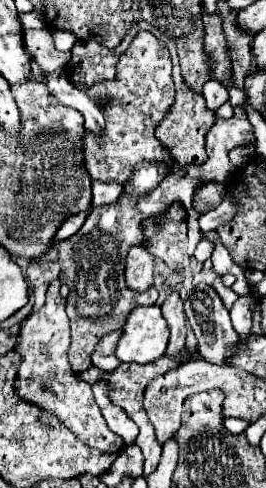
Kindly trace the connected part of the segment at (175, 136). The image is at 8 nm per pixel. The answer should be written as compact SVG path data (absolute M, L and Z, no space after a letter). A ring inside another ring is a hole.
M138 22L136 26L132 26L130 32L128 32L128 36L126 36L124 40L132 40L138 30L150 31L159 40L165 42L170 51L173 63L172 79L174 86L176 86L176 102L172 104L172 110L170 110L170 114L164 118L164 122L160 122L160 126L156 126L156 138L164 144L164 148L170 150L172 158L174 158L182 168L188 168L188 166L202 166L202 164L208 160L204 138L206 138L208 130L212 128L212 124L214 124L214 120L216 120L216 114L212 114L212 110L206 106L202 94L196 94L194 90L190 90L190 88L186 86L184 78L182 78L182 74L180 74L179 58L175 42L157 27L146 22ZM210 116L214 116L214 120L210 120Z

